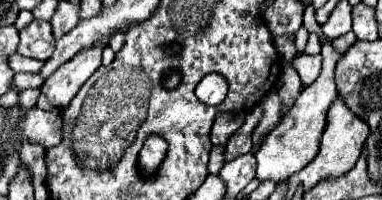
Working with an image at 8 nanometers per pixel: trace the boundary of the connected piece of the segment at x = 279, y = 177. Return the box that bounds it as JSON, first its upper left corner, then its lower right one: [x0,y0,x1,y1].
[256,42,342,182]

